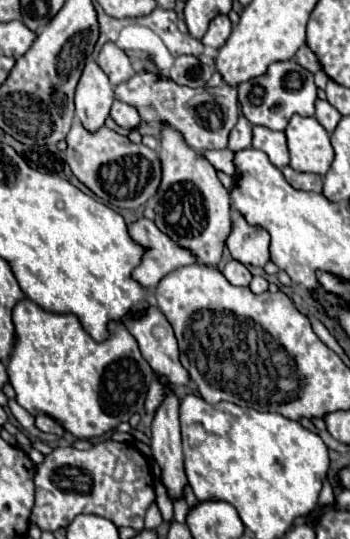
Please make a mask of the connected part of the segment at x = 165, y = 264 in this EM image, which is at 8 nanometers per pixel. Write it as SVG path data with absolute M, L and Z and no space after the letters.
M145 217L129 225L129 233L137 243L149 249L143 255L141 265L133 271L133 279L137 279L137 283L149 289L149 293L155 291L163 275L169 275L179 267L197 263L191 251L187 251L185 247L179 247L179 243L175 243L169 235L159 231L157 225Z

